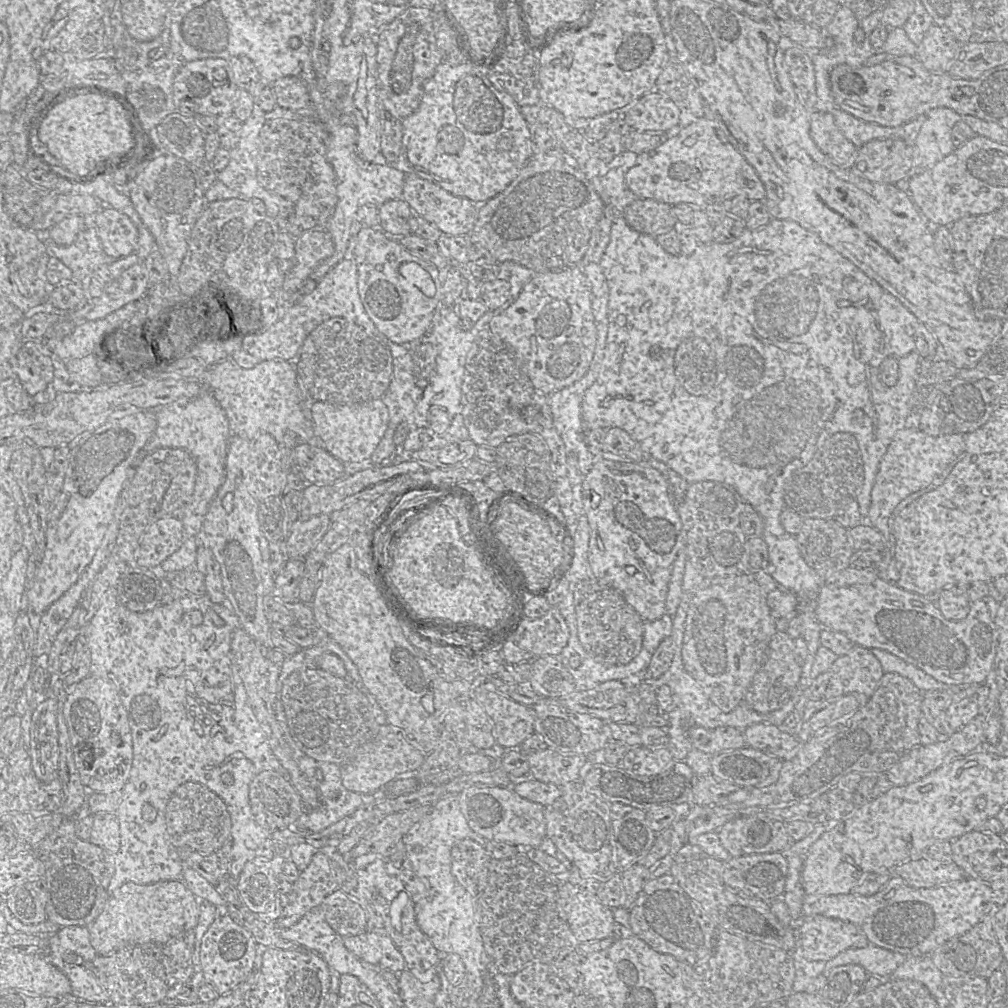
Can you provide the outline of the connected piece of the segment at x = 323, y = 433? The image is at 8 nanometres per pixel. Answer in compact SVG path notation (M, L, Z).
M381 398L357 404L315 401L312 420L324 448L343 463L352 463L370 459L388 428L389 412Z

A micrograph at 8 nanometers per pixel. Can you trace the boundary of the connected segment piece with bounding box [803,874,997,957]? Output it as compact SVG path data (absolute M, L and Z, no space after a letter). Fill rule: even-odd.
M892 874L881 890L872 896L857 895L854 892L823 897L807 897L805 894L803 916L820 915L853 923L863 930L871 944L911 957L931 953L946 941L965 934L985 917L993 915L996 906L989 883L967 878L933 888L914 888L901 877ZM892 889L896 889L896 893L886 898Z

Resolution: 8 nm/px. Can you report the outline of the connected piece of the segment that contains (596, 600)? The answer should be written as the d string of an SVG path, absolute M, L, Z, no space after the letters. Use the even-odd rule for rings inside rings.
M583 580L574 590L577 635L583 648L597 661L623 665L640 652L643 640L643 619L615 589L595 580Z

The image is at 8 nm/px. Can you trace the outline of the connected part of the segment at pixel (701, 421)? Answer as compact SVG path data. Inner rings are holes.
M614 167L603 177L604 188L609 195L613 215L610 241L599 263L609 287L608 334L599 375L593 385L586 390L581 402L581 418L585 431L597 428L621 428L638 443L648 458L665 463L689 484L699 481L726 483L732 486L745 502L750 503L757 510L764 520L762 537L769 552L768 573L775 579L778 587L790 590L799 600L797 615L799 614L803 622L803 638L807 643L808 654L801 665L798 689L808 689L812 681L810 672L821 646L820 635L823 626L815 614L815 601L824 580L805 562L798 549L795 536L790 535L780 522L780 514L786 507L784 486L792 472L810 462L828 438L836 433L850 433L857 440L864 465L864 482L857 494L857 502L863 521L867 520L871 491L881 460L896 432L911 424L911 397L921 359L915 351L914 340L914 332L919 320L897 298L864 274L851 261L824 243L816 234L792 221L774 218L761 228L752 230L746 228L742 235L733 242L712 241L698 244L691 255L669 254L654 237L638 232L627 224L623 215L624 210L638 197L626 185L626 172L627 169L624 167ZM889 356L898 358L899 375L894 386L885 386L881 381L881 364Z

